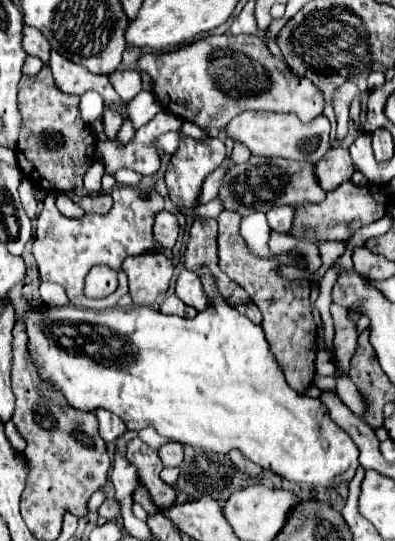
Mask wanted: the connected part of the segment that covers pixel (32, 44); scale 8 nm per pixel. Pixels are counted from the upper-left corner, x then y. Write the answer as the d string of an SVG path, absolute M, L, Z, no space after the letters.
M24 27L22 47L29 55L38 56L44 65L49 65L51 46L36 27Z

